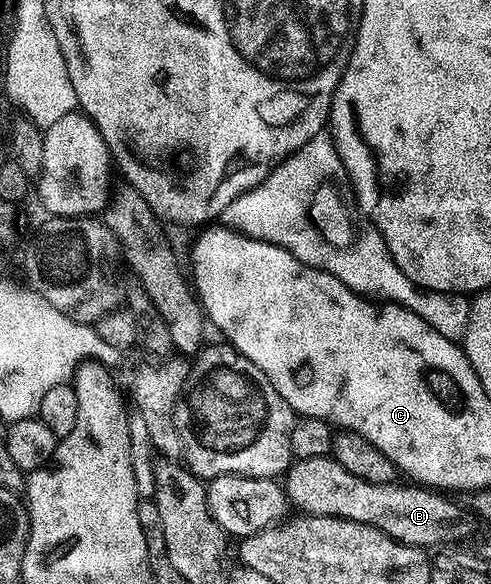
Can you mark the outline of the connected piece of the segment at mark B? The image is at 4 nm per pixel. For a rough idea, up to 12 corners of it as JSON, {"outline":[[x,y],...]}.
{"outline":[[335,457],[298,458],[283,485],[305,515],[370,524],[395,542],[458,537],[443,493],[368,483]]}

